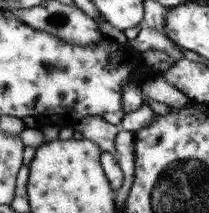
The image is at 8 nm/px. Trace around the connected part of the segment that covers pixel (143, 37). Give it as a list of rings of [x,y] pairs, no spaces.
[[[142,26],[134,39],[123,39],[132,49],[139,54],[148,50],[156,50],[169,55],[173,61],[183,59],[183,50],[157,29]]]

